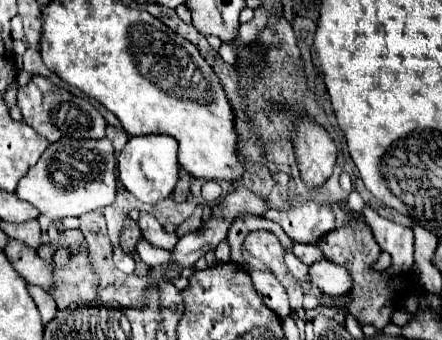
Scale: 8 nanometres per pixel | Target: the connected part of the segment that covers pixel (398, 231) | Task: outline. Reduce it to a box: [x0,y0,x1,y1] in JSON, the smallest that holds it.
[365,207,413,277]

